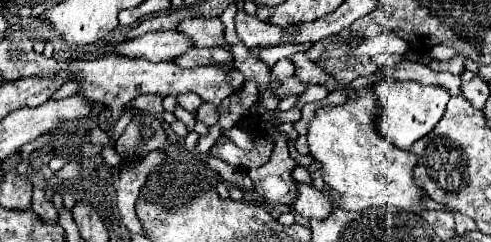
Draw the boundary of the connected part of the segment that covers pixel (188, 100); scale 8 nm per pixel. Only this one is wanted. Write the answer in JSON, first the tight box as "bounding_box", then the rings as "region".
{"bounding_box":[177,94,203,114],"region":[[[179,94],[177,96],[177,102],[191,114],[197,112],[197,108],[203,104],[203,100],[197,96],[197,94]]]}

